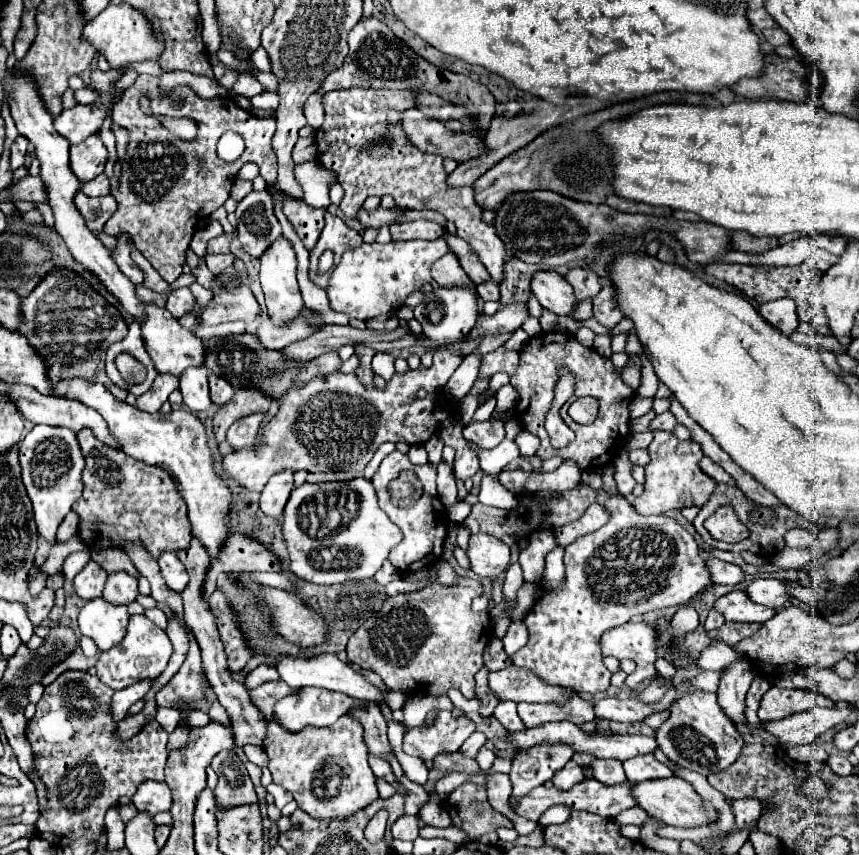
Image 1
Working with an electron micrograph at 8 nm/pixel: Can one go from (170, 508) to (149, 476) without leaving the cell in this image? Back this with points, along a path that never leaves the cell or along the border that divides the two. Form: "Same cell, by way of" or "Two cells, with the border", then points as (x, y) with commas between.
Same cell, by way of (160, 508)

